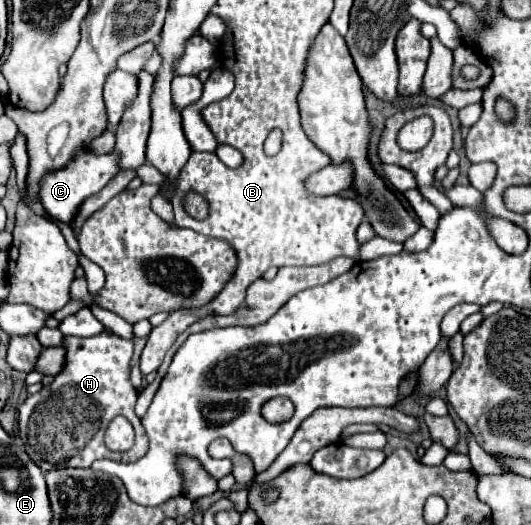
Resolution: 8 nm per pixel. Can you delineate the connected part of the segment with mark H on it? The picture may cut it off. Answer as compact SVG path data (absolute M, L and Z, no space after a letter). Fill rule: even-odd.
M104 329L94 337L68 335L64 337L62 347L66 349L66 359L60 375L38 393L28 395L28 399L18 407L18 421L28 421L30 459L42 471L90 467L96 459L112 459L120 463L138 461L148 451L148 435L134 413L138 391L130 383L132 341ZM116 415L124 415L136 431L134 447L124 453L110 451L104 445L104 431Z

